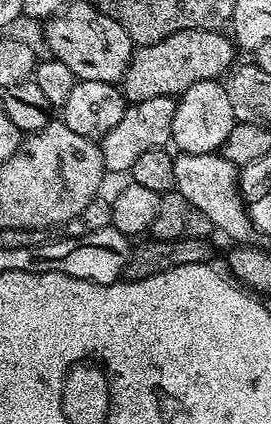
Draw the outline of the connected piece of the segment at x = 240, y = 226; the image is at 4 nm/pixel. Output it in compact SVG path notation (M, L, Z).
M181 153L173 159L173 189L187 203L192 203L211 219L214 230L219 234L226 233L233 243L248 242L249 236L254 236L255 230L249 221L249 210L243 200L241 190L237 187L239 176L238 166L216 153Z

